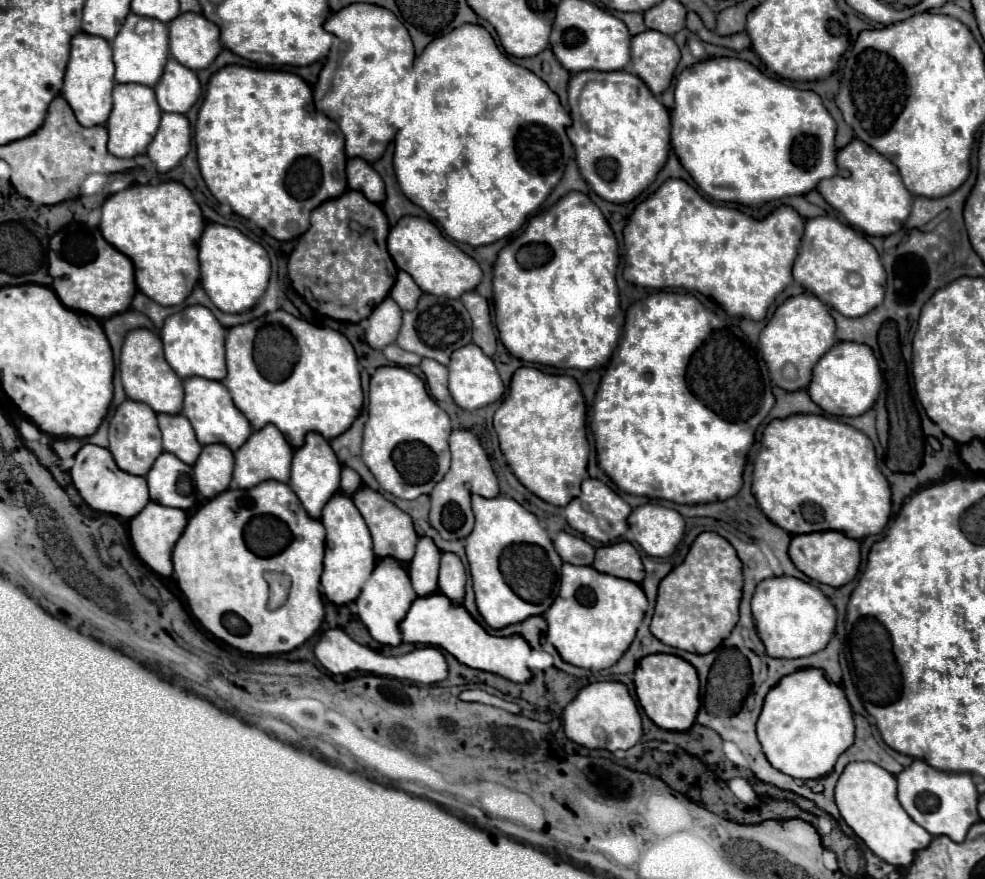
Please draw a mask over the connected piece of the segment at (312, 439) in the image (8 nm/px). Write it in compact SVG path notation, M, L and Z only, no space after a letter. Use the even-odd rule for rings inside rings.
M310 432L306 436L306 444L294 452L290 488L300 498L302 506L306 508L310 518L320 520L320 510L324 508L328 498L332 498L332 494L338 492L338 488L340 488L340 470L342 470L342 466L340 466L336 454L332 452L328 440L324 440L316 432Z

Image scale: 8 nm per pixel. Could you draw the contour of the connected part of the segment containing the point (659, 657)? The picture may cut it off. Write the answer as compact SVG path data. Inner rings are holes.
M650 654L638 662L634 672L634 684L636 684L638 702L642 704L646 716L658 728L672 730L672 732L690 730L700 708L698 674L692 664L672 654Z

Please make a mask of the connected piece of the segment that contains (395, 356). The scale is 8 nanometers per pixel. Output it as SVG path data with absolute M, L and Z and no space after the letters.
M396 344L386 346L386 348L382 350L382 354L384 354L392 364L396 364L396 366L418 366L420 360L422 360L418 354L406 352L406 350L402 350L400 346L396 346Z

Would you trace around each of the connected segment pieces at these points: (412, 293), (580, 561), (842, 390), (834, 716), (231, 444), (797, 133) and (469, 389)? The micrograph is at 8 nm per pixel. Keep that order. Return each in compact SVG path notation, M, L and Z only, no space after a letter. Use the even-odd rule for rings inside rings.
M398 272L398 280L390 292L390 298L402 308L402 310L414 310L416 302L420 300L422 290L416 286L416 282L412 280L410 274L406 272Z
M560 532L554 540L556 552L560 554L560 558L568 564L574 566L592 566L594 562L594 548L578 536L572 536L568 532Z
M838 342L814 366L814 376L808 386L808 394L828 414L862 416L874 406L880 392L880 382L880 368L870 346L856 342Z
M804 668L774 686L756 724L768 762L792 778L822 778L832 772L838 756L854 742L852 708L840 686L826 680L824 670Z
M206 378L184 380L184 410L182 410L182 414L190 420L194 432L196 432L196 438L202 446L224 444L232 452L236 452L248 440L248 434L252 434L250 422L244 418L244 414L240 414L240 410L236 410L234 402L222 382L214 382L214 380L206 380Z
M710 58L678 74L674 98L672 150L702 192L714 200L760 208L784 196L804 196L820 180L836 174L836 122L824 108L820 96L810 90L798 90L768 78L750 62L738 58Z
M468 344L456 350L452 354L448 370L450 370L450 394L462 410L478 410L482 406L488 406L500 400L504 394L504 384L498 376L498 370L492 358L488 358L476 344Z

